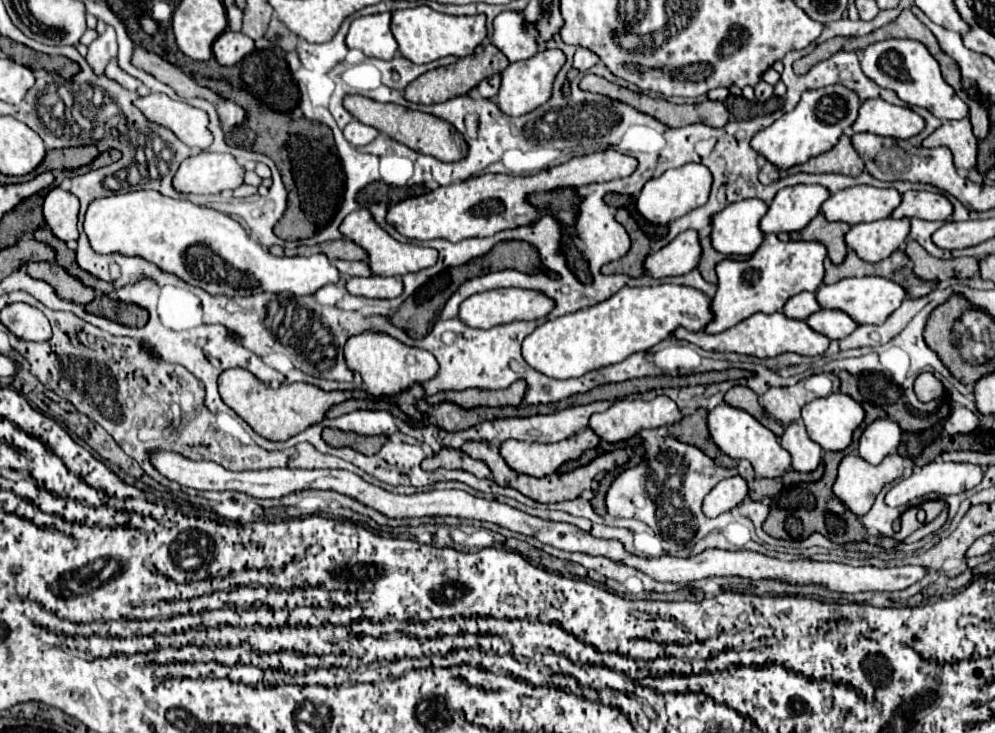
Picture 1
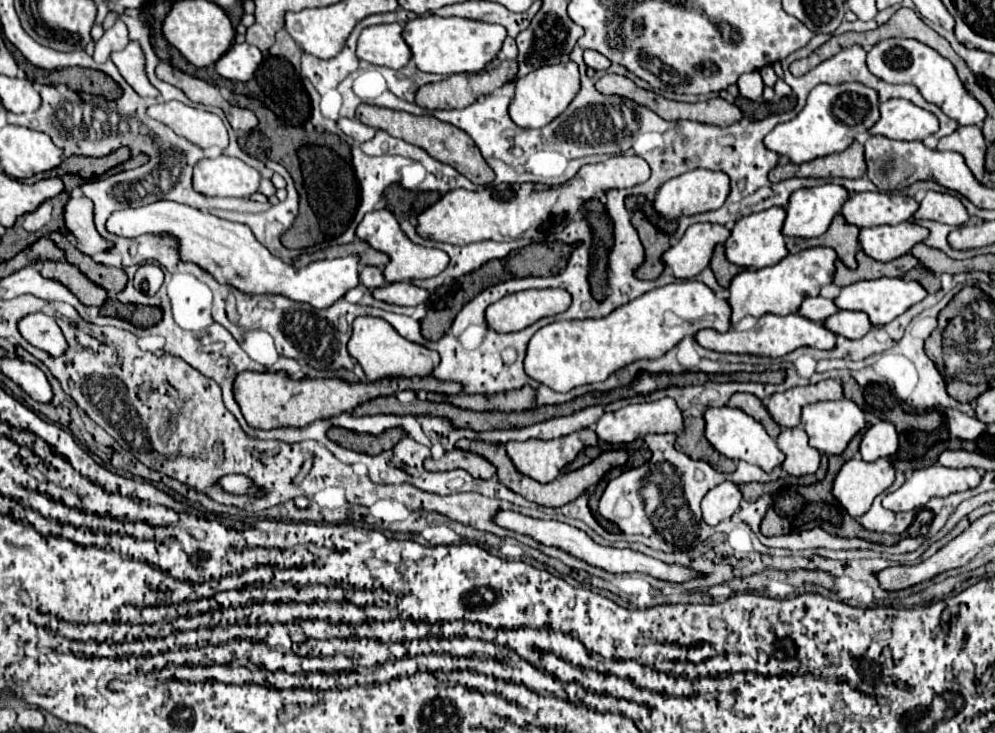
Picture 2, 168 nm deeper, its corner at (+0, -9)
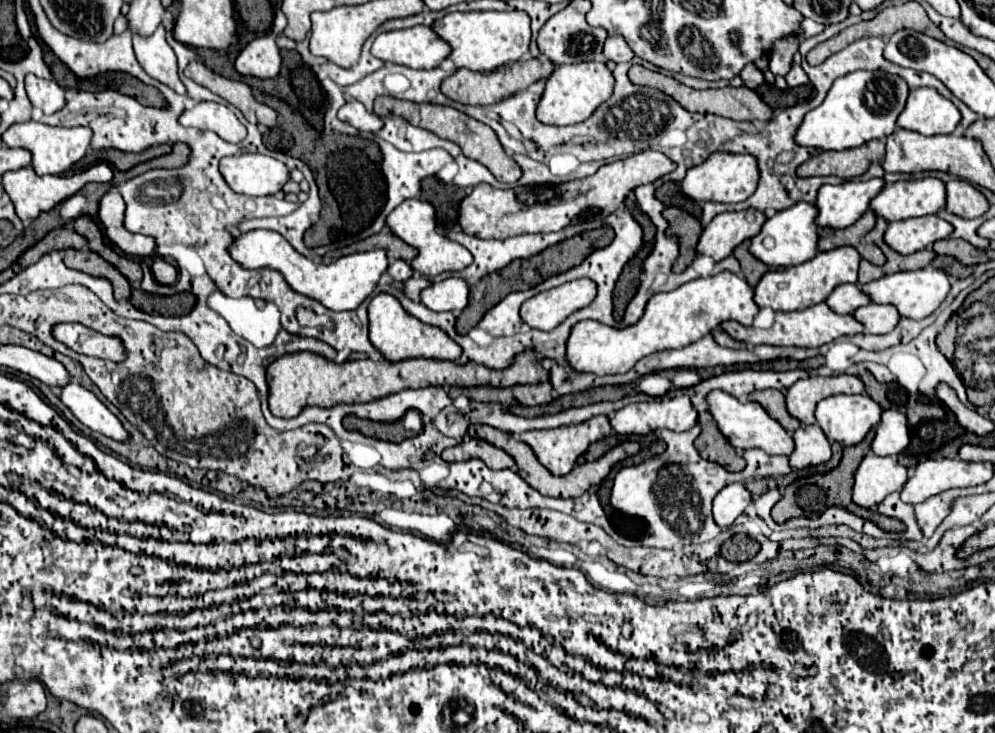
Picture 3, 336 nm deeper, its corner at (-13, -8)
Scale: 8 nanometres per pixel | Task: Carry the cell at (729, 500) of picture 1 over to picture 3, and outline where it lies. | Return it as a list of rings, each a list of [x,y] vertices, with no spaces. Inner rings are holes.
[[[741,482],[729,484],[713,500],[713,518],[721,528],[727,528],[735,522],[737,516],[741,516],[749,508],[749,504],[749,490]]]

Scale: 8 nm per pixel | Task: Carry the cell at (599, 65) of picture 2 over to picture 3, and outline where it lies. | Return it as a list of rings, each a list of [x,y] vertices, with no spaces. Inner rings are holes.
[[[619,36],[615,38],[607,38],[605,46],[603,46],[603,54],[607,60],[615,62],[615,64],[621,64],[621,62],[629,62],[633,58],[633,52],[631,48],[627,46],[627,42]]]

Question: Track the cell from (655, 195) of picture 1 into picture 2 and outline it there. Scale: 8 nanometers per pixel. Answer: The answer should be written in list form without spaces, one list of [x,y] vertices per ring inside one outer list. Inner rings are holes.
[[[694,169],[688,173],[682,173],[670,181],[666,181],[654,199],[654,209],[664,215],[666,219],[678,219],[682,215],[696,215],[712,209],[720,209],[730,193],[730,177],[722,171],[710,171],[710,169]]]

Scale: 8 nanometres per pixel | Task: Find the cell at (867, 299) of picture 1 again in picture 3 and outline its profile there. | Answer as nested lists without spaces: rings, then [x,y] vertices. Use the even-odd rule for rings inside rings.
[[[931,266],[921,268],[921,270],[911,270],[911,272],[897,272],[889,274],[887,278],[879,278],[875,282],[863,284],[861,290],[871,298],[875,304],[891,304],[899,310],[901,318],[911,318],[911,320],[921,320],[929,316],[933,310],[939,308],[939,304],[945,300],[949,292],[949,278],[943,270],[935,270]]]

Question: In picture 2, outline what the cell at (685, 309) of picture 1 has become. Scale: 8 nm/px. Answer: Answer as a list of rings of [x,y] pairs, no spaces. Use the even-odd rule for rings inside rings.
[[[686,279],[686,281],[678,281],[678,283],[670,283],[670,285],[652,289],[652,291],[632,299],[630,303],[618,307],[618,311],[612,311],[608,317],[602,317],[602,319],[556,321],[556,323],[542,327],[528,343],[524,367],[526,367],[526,373],[532,379],[536,379],[538,383],[544,383],[554,391],[566,393],[580,385],[606,381],[614,371],[630,365],[632,361],[662,357],[672,347],[676,347],[684,337],[696,335],[700,329],[712,327],[716,331],[728,331],[728,329],[732,329],[730,317],[732,317],[732,309],[726,299],[716,297],[716,293],[702,281]]]

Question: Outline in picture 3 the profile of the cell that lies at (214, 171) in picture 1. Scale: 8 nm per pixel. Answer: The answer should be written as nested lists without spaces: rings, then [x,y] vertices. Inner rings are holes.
[[[251,152],[221,158],[219,172],[231,190],[247,196],[277,194],[289,180],[289,170],[283,162]]]

